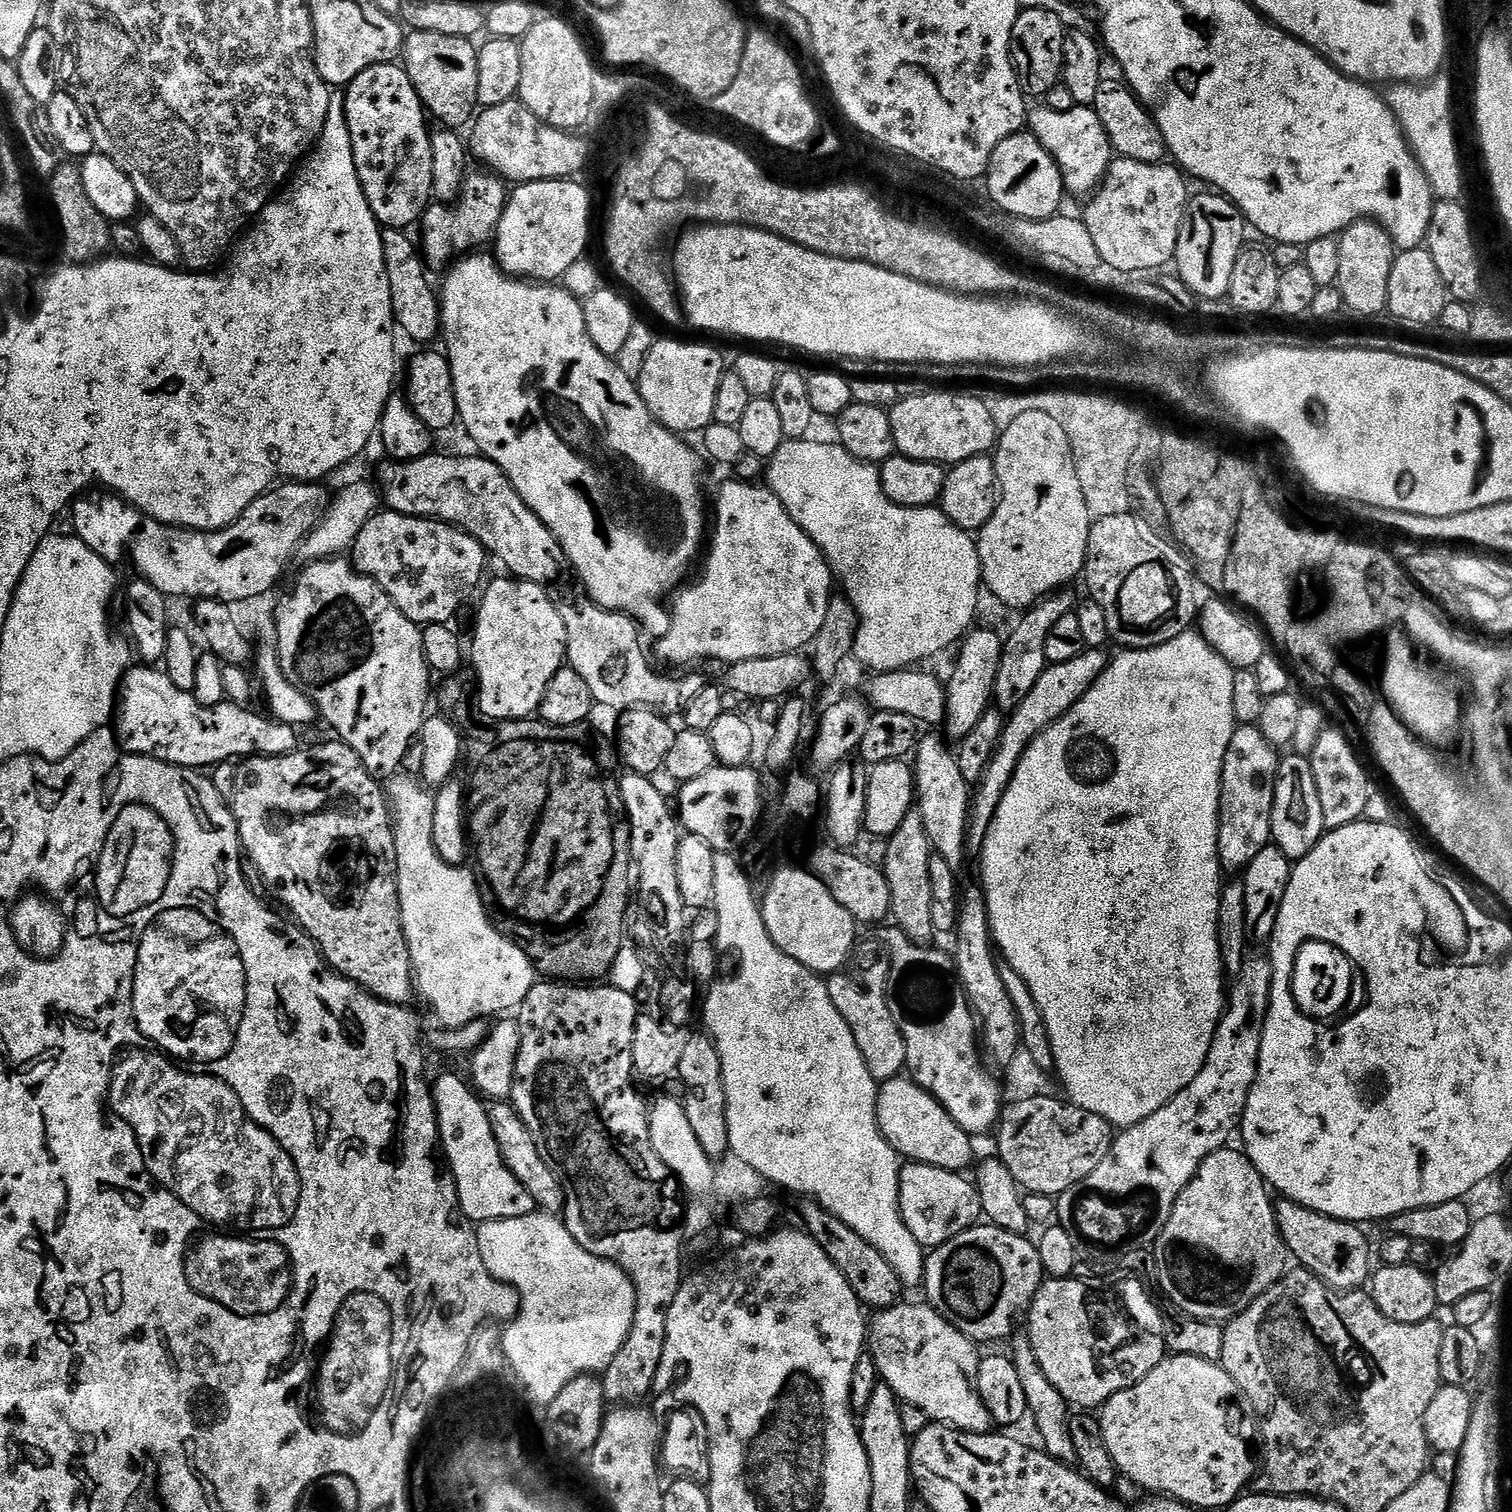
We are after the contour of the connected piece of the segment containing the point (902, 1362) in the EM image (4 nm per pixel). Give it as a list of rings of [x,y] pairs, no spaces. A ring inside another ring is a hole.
[[[897,1302],[891,1308],[882,1308],[871,1317],[866,1337],[867,1351],[874,1358],[877,1377],[890,1390],[894,1390],[897,1400],[910,1406],[918,1406],[927,1414],[929,1421],[947,1424],[959,1432],[987,1432],[993,1427],[990,1414],[976,1392],[974,1377],[978,1374],[981,1353],[977,1345],[966,1334],[962,1334],[942,1314],[938,1314],[927,1302],[920,1304],[904,1304]]]

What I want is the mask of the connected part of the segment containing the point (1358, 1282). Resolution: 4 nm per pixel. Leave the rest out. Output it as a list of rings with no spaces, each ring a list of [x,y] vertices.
[[[1287,1198],[1277,1199],[1275,1205],[1278,1230],[1282,1234],[1284,1245],[1288,1247],[1291,1259],[1299,1267],[1313,1272],[1323,1284],[1337,1292],[1355,1292],[1369,1283],[1370,1273],[1374,1268],[1374,1248],[1368,1245],[1368,1240],[1360,1229],[1363,1227],[1347,1220],[1318,1214]]]

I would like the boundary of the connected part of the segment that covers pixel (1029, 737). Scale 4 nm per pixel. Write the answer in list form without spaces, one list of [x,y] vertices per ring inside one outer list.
[[[1085,650],[1078,658],[1070,658],[1070,662],[1049,664],[1044,669],[1042,678],[1034,684],[1034,690],[1030,690],[1030,694],[1026,694],[1026,698],[1015,713],[1007,717],[1004,733],[1000,735],[1000,744],[970,796],[970,811],[966,817],[969,845],[983,845],[984,835],[996,817],[996,811],[1002,802],[1008,783],[1016,772],[1018,762],[1024,757],[1025,748],[1055,720],[1061,720],[1091,690],[1092,683],[1103,674],[1110,663],[1109,657],[1106,658],[1104,655],[1105,653],[1100,650]]]

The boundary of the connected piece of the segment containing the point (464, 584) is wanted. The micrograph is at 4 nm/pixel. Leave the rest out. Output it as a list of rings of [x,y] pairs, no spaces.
[[[380,510],[370,518],[370,522],[366,522],[366,526],[362,526],[362,534],[358,534],[350,549],[350,559],[356,565],[356,571],[382,586],[394,606],[398,606],[398,610],[402,610],[402,614],[406,614],[406,618],[415,624],[451,625],[460,607],[467,602],[468,595],[476,587],[481,587],[486,553],[471,534],[455,528],[453,524],[445,524],[442,520],[427,516],[407,516],[391,510]]]

